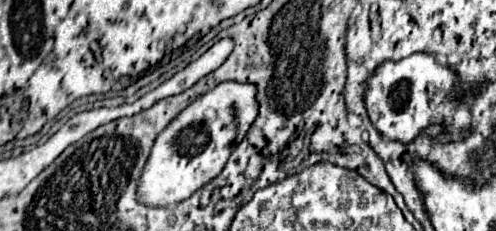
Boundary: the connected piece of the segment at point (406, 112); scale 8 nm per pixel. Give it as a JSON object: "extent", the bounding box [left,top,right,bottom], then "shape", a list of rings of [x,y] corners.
{"extent":[364,54,464,142],"shape":[[[412,54],[402,60],[382,62],[374,74],[366,78],[364,104],[372,124],[380,130],[382,136],[398,142],[412,142],[426,126],[432,122],[444,122],[446,132],[440,134],[442,142],[464,138],[464,130],[452,130],[452,114],[464,104],[458,102],[452,94],[456,74],[448,66],[440,66],[432,54]]]}

